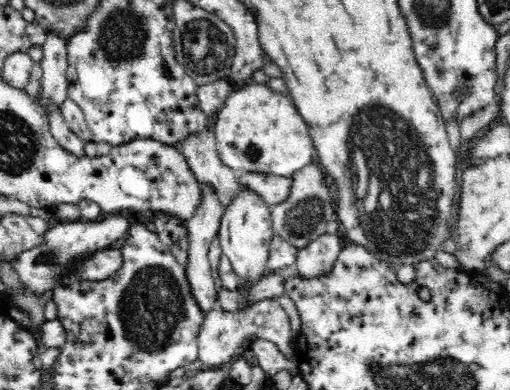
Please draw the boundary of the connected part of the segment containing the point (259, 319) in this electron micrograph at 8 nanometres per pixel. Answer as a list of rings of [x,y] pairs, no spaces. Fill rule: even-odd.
[[[278,298],[263,299],[263,301],[257,301],[253,304],[253,306],[239,312],[227,312],[219,308],[211,309],[207,313],[199,335],[197,335],[198,359],[205,365],[206,369],[228,365],[232,355],[237,353],[237,347],[256,336],[274,343],[289,361],[296,360],[294,348],[289,343],[292,341],[290,319],[280,306]]]

